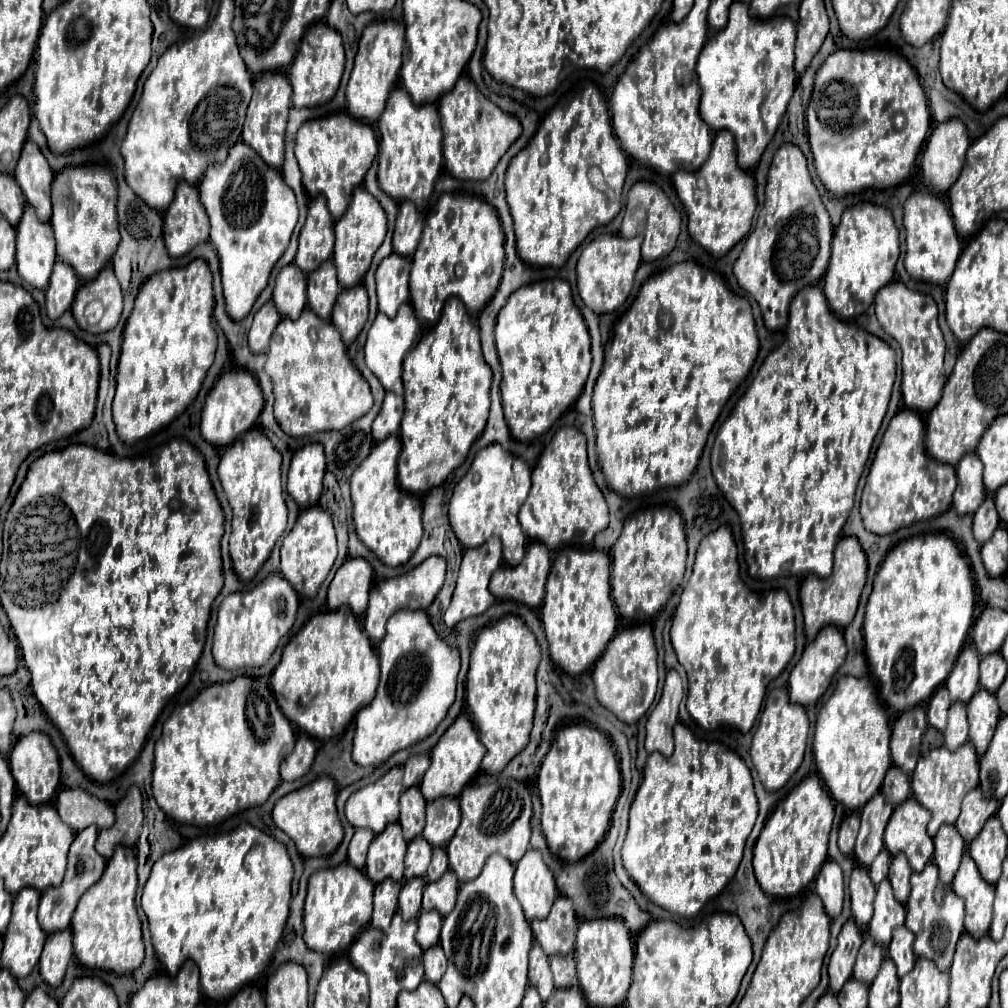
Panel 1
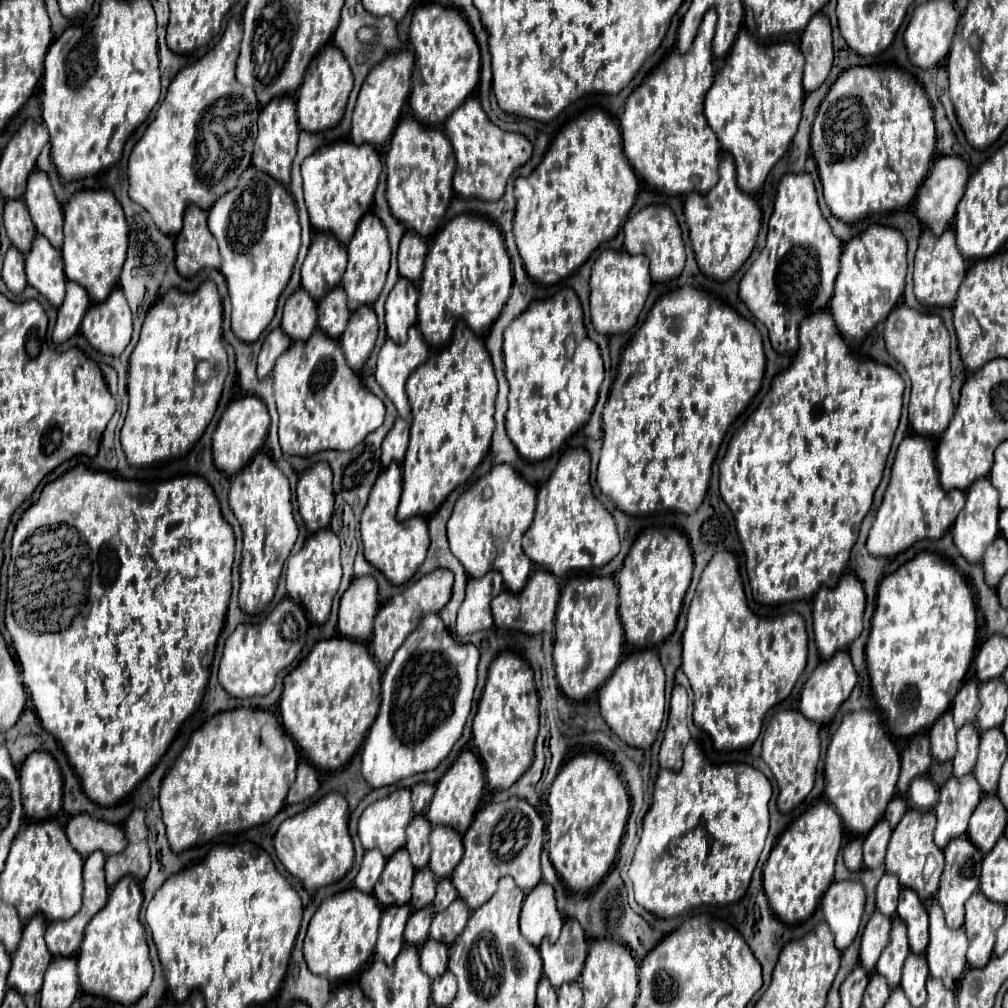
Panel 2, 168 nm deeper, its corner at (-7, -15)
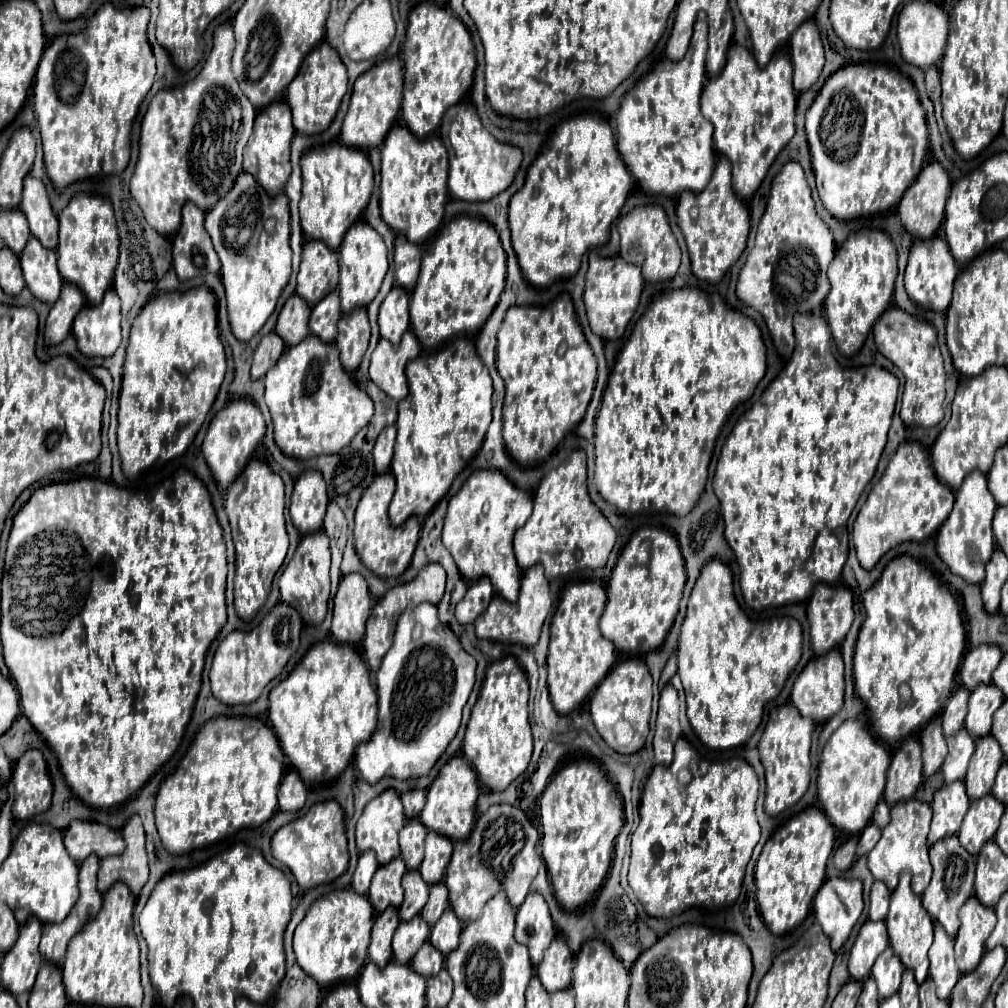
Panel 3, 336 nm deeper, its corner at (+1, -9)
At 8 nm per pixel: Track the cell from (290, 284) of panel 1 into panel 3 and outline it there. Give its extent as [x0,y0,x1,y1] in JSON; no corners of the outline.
[276,295,310,347]

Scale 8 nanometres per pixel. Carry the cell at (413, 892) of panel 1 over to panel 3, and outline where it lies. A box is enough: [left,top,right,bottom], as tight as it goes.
[392,915,430,965]

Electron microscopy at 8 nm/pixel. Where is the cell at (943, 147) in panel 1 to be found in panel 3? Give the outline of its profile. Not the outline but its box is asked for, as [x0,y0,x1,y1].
[898,161,950,239]

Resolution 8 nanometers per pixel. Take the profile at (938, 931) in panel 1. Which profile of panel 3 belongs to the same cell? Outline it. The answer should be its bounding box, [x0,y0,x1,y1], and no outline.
[930,925,960,1001]

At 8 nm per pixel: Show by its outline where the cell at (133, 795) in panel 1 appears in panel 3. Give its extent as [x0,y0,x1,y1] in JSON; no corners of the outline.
[98,815,148,895]

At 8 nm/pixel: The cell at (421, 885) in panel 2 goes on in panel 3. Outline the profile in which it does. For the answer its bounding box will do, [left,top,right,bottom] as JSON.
[398,871,428,921]

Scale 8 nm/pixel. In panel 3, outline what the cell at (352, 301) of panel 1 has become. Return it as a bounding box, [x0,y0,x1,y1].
[336,309,370,373]

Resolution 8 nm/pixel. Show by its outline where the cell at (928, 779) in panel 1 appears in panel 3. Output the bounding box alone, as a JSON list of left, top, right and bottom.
[928,781,970,845]

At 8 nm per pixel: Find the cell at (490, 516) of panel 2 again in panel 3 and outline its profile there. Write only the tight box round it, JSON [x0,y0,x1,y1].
[442,469,532,601]

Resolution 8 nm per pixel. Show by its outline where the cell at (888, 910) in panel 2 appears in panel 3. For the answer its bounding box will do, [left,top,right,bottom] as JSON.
[870,881,890,921]

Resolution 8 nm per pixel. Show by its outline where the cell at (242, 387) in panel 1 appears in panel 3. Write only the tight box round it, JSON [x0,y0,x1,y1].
[202,399,266,487]

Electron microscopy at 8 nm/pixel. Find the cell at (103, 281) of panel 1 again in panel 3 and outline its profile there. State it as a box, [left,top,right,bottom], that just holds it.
[74,289,120,357]

